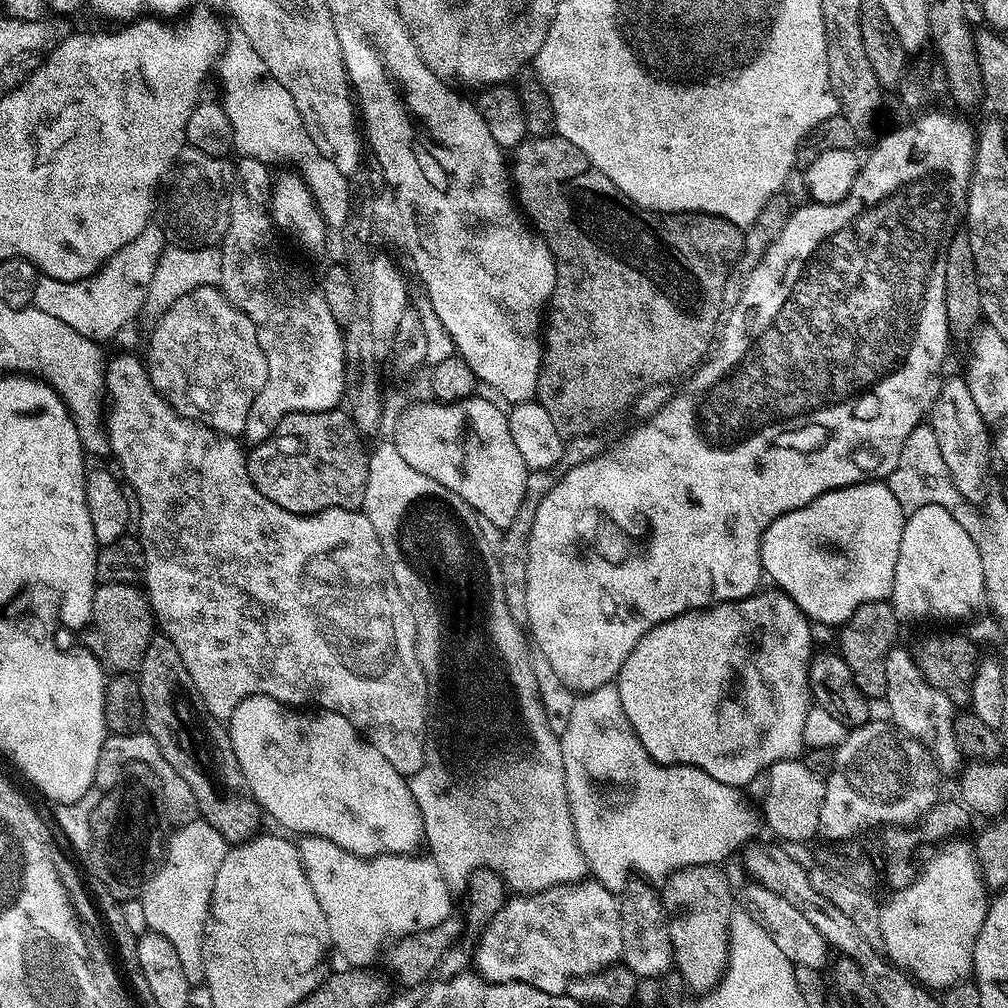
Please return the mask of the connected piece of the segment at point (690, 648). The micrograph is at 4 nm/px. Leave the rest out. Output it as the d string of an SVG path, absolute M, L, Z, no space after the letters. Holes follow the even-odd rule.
M780 590L772 592L757 591L744 600L737 600L726 604L714 604L711 608L695 608L693 612L683 612L681 616L670 618L654 630L650 630L630 650L630 658L622 662L622 670L617 674L614 687L618 690L618 698L622 698L622 708L626 710L626 718L634 730L637 740L644 748L644 753L656 764L688 765L710 774L718 782L731 787L743 789L753 781L759 781L762 774L767 773L772 765L783 760L797 759L805 751L802 738L802 725L806 723L806 714L810 707L810 673L808 664L814 655L814 641L812 639L812 624L807 616L800 611L790 597ZM644 720L672 720L672 728L644 728Z

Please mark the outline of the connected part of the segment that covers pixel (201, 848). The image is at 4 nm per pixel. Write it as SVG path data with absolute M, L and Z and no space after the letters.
M203 818L194 819L174 831L167 841L165 857L143 888L140 899L149 931L162 935L174 946L189 985L196 986L204 982L204 938L214 882L230 846Z

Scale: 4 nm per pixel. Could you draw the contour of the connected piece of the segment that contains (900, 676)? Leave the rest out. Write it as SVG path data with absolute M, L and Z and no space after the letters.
M894 646L886 654L886 705L888 704L888 712L892 715L890 717L891 723L908 736L913 736L919 744L924 745L932 753L937 765L945 766L944 764L956 763L959 765L962 757L954 742L954 706L950 702L950 698L946 698L946 694L942 694L942 690L930 686L930 682L916 665L915 655L900 647Z

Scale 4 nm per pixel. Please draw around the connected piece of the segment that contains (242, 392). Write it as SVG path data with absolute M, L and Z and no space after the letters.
M219 287L190 290L161 316L155 317L152 337L148 340L146 367L148 377L168 405L185 416L187 420L196 420L215 432L226 436L239 437L246 426L250 406L254 398L266 386L266 354L258 346L258 334L254 322L242 310L238 310L228 301Z

